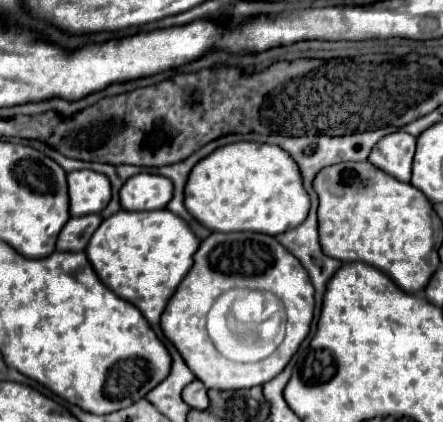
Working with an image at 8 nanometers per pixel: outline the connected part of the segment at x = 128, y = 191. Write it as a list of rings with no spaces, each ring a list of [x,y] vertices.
[[[138,173],[130,177],[122,191],[120,203],[122,209],[144,211],[144,209],[164,209],[174,193],[174,185],[168,177],[156,173]]]

